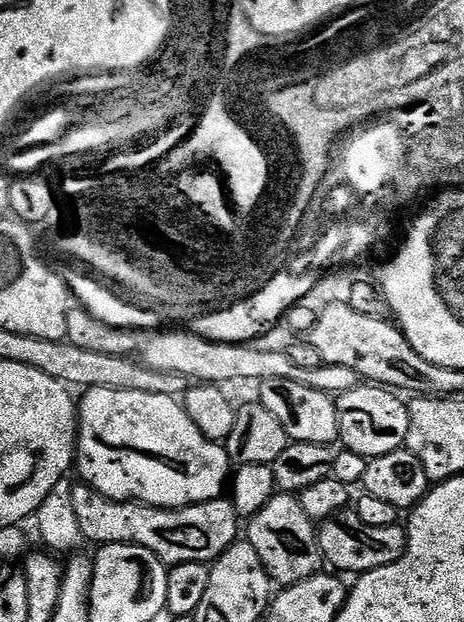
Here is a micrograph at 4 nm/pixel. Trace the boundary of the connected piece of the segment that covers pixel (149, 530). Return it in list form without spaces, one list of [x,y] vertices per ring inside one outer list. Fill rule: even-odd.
[[[82,482],[76,483],[72,492],[74,513],[84,541],[92,540],[95,546],[136,544],[157,554],[168,566],[185,562],[210,565],[241,536],[241,517],[227,498],[190,504],[187,508],[150,508],[148,504],[111,500]]]

